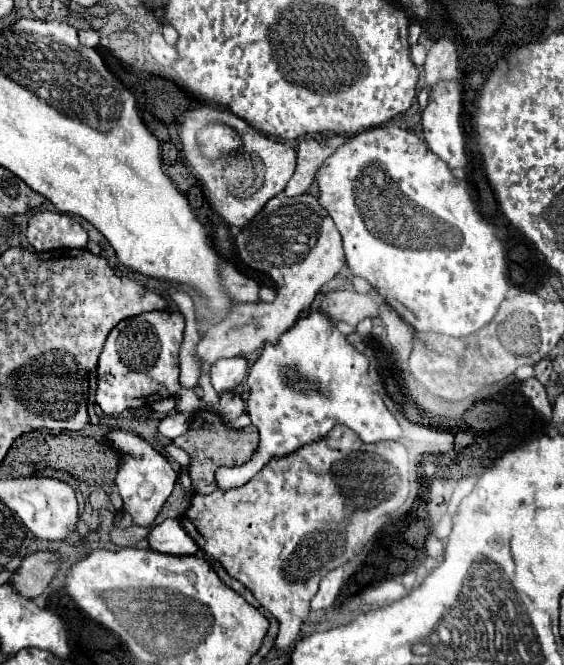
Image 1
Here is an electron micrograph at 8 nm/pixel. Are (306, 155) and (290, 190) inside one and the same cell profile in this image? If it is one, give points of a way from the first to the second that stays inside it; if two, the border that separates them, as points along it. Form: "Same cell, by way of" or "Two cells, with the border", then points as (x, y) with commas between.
Same cell, by way of (312, 163)

